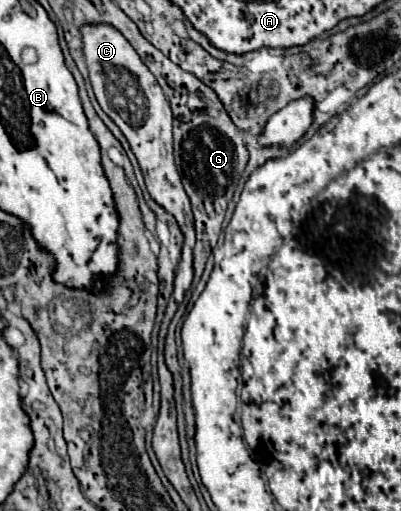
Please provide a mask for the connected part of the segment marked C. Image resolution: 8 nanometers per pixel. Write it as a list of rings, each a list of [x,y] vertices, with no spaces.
[[[84,24],[80,28],[82,40],[84,40],[84,58],[90,72],[90,82],[96,94],[96,100],[100,102],[102,110],[116,122],[116,126],[122,130],[122,134],[128,138],[132,152],[138,158],[138,164],[142,168],[146,188],[150,196],[166,210],[170,212],[184,232],[184,248],[182,258],[176,270],[174,278],[174,290],[176,290],[176,302],[180,294],[184,294],[192,284],[194,268],[192,268],[192,250],[196,242],[194,234],[194,218],[190,210],[190,200],[182,188],[180,174],[174,166],[173,154],[173,113],[170,104],[156,82],[154,74],[144,66],[136,50],[130,46],[130,42],[122,36],[120,30],[116,30],[110,24]]]

